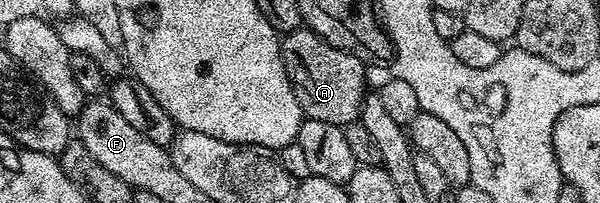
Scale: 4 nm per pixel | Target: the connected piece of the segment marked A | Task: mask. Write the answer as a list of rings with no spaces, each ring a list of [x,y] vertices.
[[[307,28],[291,30],[289,34],[283,35],[280,55],[304,118],[343,127],[359,119],[360,106],[366,97],[366,66],[358,60],[358,56],[342,48],[334,48],[334,44],[322,40],[313,30]]]

